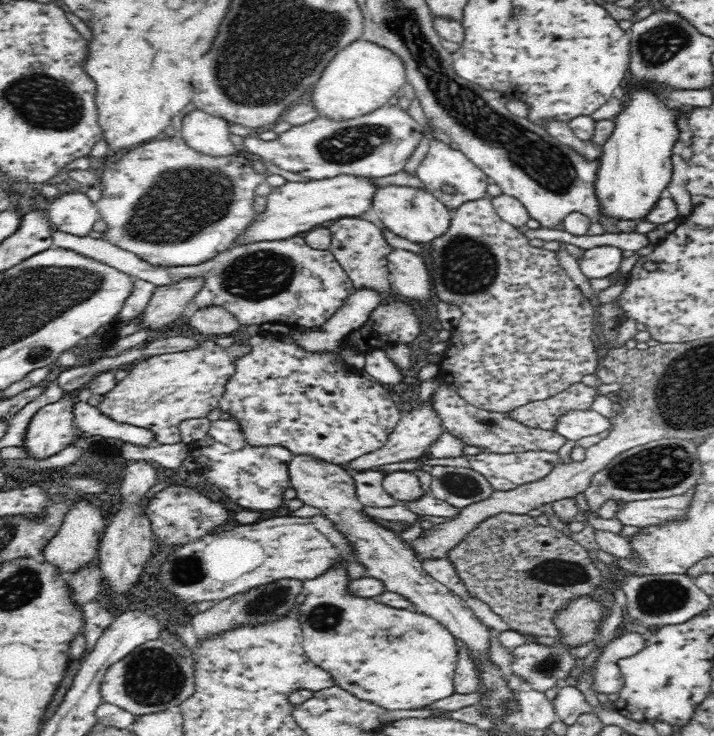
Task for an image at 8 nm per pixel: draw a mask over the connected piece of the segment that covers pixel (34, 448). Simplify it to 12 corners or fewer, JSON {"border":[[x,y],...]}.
{"border":[[76,392],[43,406],[26,436],[26,457],[48,458],[81,430]]}

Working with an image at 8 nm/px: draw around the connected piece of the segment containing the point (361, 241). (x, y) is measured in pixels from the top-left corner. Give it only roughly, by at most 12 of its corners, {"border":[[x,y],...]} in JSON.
{"border":[[359,217],[332,222],[330,252],[354,290],[390,296],[381,228]]}

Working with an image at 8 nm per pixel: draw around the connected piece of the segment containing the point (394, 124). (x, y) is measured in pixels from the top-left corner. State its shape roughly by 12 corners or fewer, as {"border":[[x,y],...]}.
{"border":[[387,103],[243,144],[312,180],[404,170],[425,135]]}

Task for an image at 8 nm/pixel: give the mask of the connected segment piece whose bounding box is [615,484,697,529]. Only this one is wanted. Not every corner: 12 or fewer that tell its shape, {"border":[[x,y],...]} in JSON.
{"border":[[694,484],[684,494],[621,501],[615,517],[643,529],[682,519]]}

